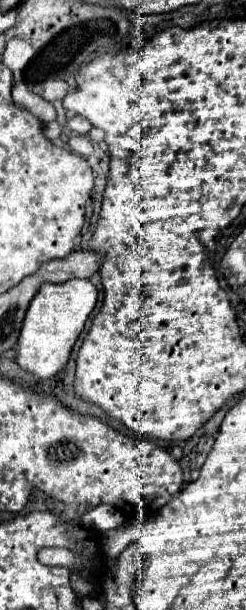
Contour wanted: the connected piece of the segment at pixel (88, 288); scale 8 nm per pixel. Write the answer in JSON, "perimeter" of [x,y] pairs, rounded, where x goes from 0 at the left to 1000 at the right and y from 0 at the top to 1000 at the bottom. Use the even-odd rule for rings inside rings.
{"perimeter":[[[289,457],[248,467],[183,464],[134,487],[69,556],[69,598],[150,625],[224,618],[280,592],[289,572],[394,497],[394,474],[362,457]]]}

